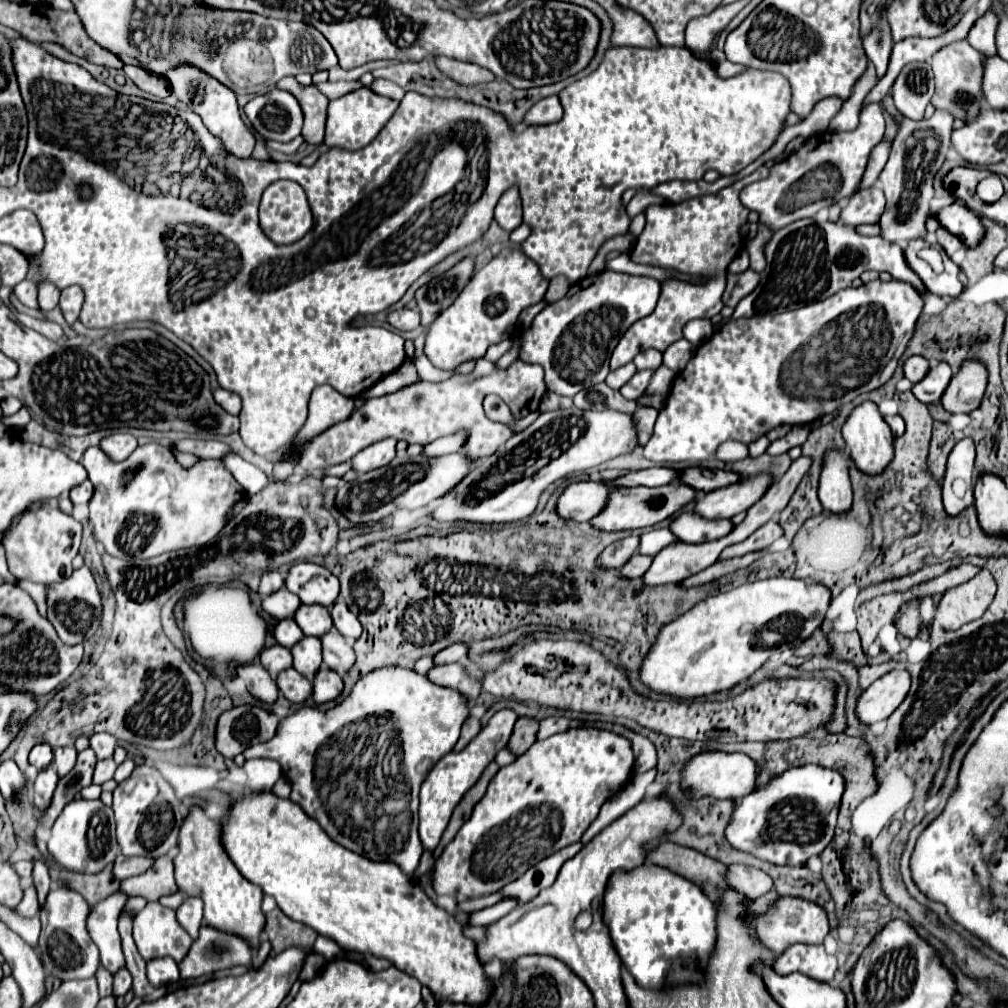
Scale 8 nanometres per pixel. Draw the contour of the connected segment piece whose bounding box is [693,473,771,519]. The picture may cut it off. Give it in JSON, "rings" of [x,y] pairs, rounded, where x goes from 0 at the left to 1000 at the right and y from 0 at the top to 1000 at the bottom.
{"rings":[[[755,469],[739,473],[735,479],[703,487],[691,495],[688,509],[699,515],[725,515],[727,511],[741,507],[743,501],[755,495],[763,479],[765,471]]]}

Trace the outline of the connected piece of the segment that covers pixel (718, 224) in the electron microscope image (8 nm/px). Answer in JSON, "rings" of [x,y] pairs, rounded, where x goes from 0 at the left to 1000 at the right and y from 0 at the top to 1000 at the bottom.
{"rings":[[[757,164],[745,174],[729,180],[727,184],[715,188],[709,193],[697,193],[689,197],[682,197],[672,203],[646,203],[640,207],[642,223],[632,235],[630,243],[630,259],[658,265],[658,267],[670,267],[682,273],[691,273],[695,281],[687,282],[684,279],[664,277],[656,283],[656,297],[652,299],[652,305],[646,313],[630,318],[616,338],[612,340],[608,352],[606,352],[606,366],[612,366],[638,346],[652,346],[660,348],[668,338],[674,338],[678,334],[678,324],[682,318],[688,316],[705,316],[717,307],[715,293],[719,289],[719,275],[723,261],[731,255],[731,251],[737,247],[737,235],[735,225],[741,221],[743,207],[737,205],[733,199],[733,191],[739,184],[759,178],[763,174],[763,168]]]}

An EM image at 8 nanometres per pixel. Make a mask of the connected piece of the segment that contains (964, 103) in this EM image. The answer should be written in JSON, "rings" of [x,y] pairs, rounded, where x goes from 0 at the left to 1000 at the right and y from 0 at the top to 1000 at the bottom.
{"rings":[[[957,39],[947,41],[943,45],[938,45],[924,57],[924,66],[928,72],[928,94],[924,102],[928,108],[941,108],[949,118],[965,120],[971,112],[971,104],[975,98],[973,92],[973,76],[975,76],[975,64],[971,59],[971,51],[965,49]]]}

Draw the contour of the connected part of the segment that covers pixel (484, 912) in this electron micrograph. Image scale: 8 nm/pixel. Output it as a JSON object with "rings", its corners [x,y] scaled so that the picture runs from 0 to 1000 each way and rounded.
{"rings":[[[501,890],[499,894],[491,896],[491,898],[487,898],[487,900],[481,900],[481,902],[477,902],[477,904],[473,904],[473,906],[469,906],[469,908],[465,910],[465,916],[467,916],[467,918],[475,918],[475,920],[483,920],[483,918],[495,914],[499,908],[507,906],[513,898],[515,898],[515,892],[509,892],[509,890],[503,892],[503,890]]]}

